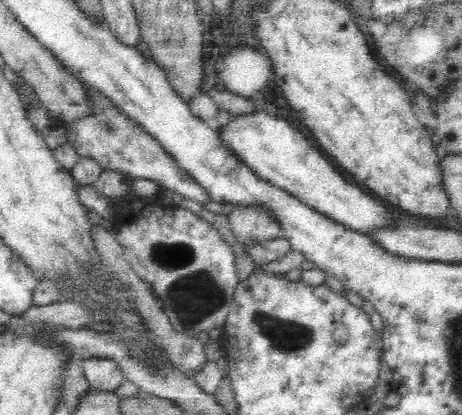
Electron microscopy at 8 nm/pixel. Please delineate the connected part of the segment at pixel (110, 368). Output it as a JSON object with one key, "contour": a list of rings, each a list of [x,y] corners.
{"contour":[[[86,358],[80,364],[86,379],[96,390],[114,392],[128,379],[122,366],[112,358]]]}

